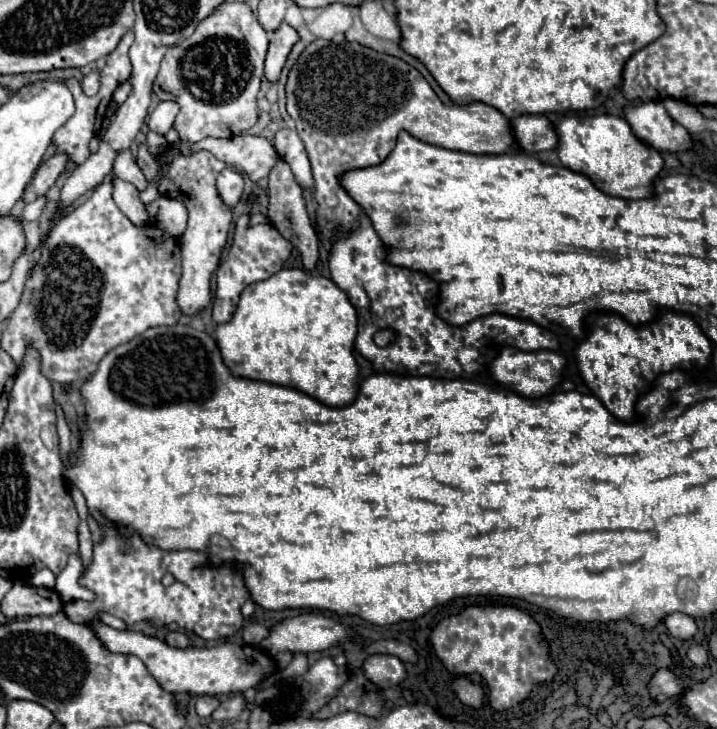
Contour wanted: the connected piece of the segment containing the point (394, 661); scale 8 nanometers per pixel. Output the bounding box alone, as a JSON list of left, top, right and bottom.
[361,653,405,689]

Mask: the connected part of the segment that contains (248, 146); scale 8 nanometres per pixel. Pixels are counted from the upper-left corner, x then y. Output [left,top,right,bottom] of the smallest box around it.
[191,135,281,183]

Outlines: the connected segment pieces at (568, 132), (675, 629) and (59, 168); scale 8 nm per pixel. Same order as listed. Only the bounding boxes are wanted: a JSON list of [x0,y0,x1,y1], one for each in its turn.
[[555,115,663,199],[663,613,697,639],[23,153,69,203]]

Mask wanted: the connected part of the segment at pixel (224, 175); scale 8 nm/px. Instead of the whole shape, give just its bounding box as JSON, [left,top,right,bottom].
[217,167,243,207]

